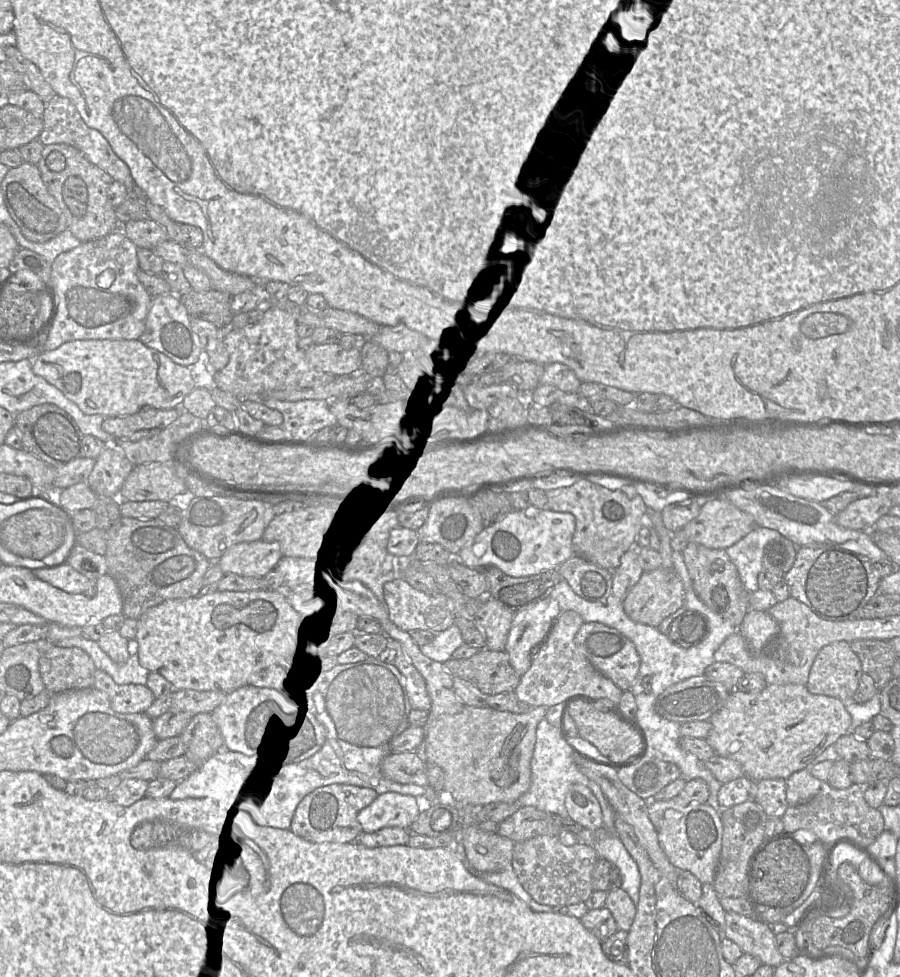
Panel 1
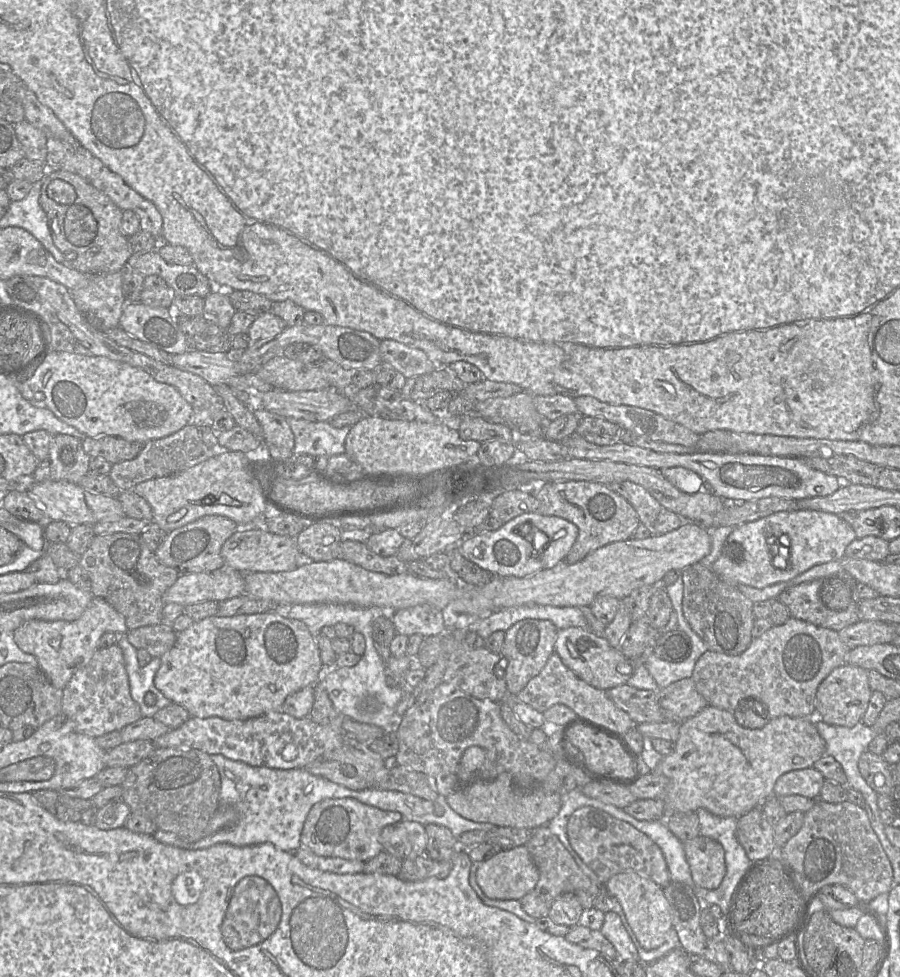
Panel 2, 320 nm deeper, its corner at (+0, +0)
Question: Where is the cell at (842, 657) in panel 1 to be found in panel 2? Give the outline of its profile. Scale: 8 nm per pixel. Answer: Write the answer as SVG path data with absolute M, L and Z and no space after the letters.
M843 663L833 669L818 686L815 698L816 718L829 725L853 727L861 721L871 695L867 670Z

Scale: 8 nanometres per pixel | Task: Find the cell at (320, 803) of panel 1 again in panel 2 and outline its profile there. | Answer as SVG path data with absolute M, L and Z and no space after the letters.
M329 798L314 804L305 819L301 846L324 857L367 862L383 851L380 833L384 827L403 820L402 814L364 804L354 798Z

